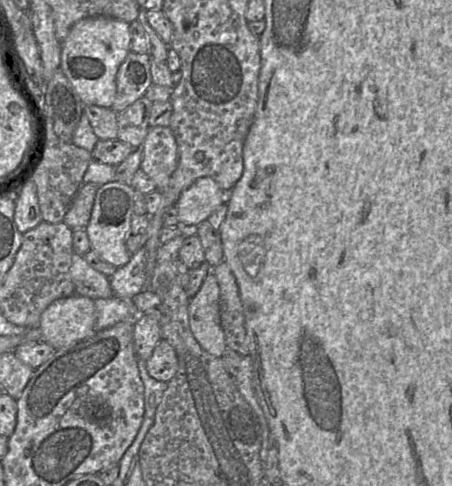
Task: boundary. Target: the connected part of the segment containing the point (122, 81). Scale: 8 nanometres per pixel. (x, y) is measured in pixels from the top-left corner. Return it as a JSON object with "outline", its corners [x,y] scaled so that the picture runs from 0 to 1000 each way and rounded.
{"outline":[[[288,105],[261,140],[257,198],[243,224],[265,233],[316,200],[334,173],[332,111]]]}

